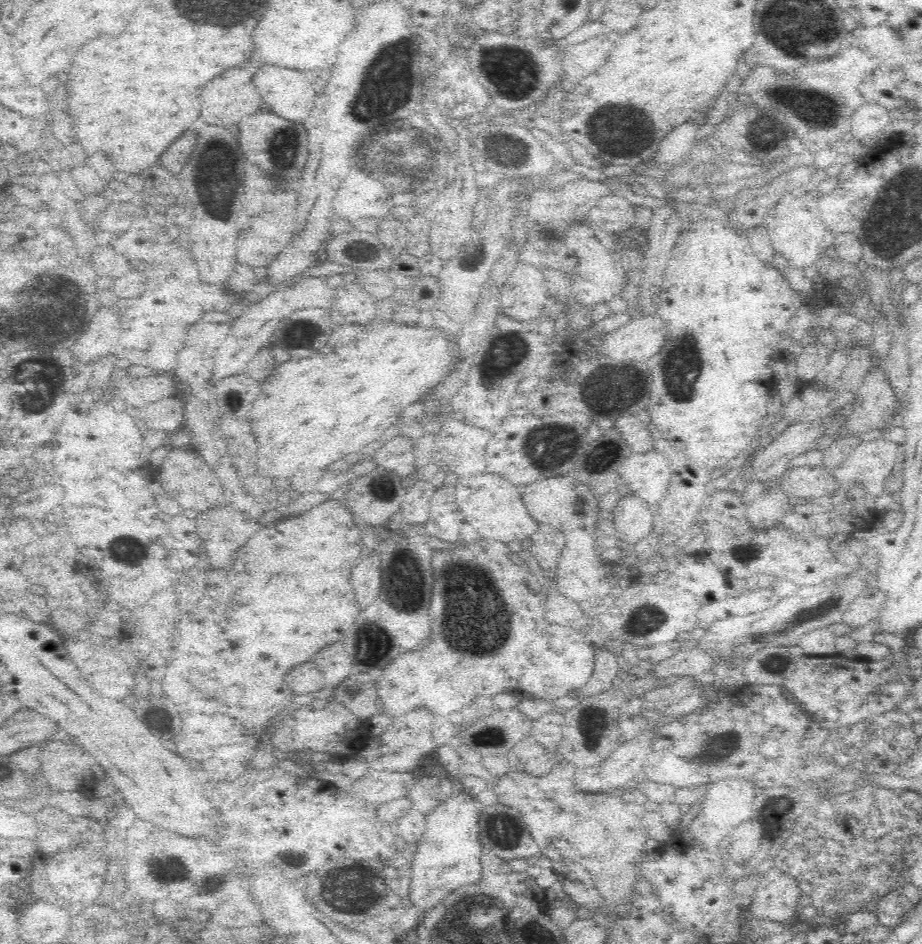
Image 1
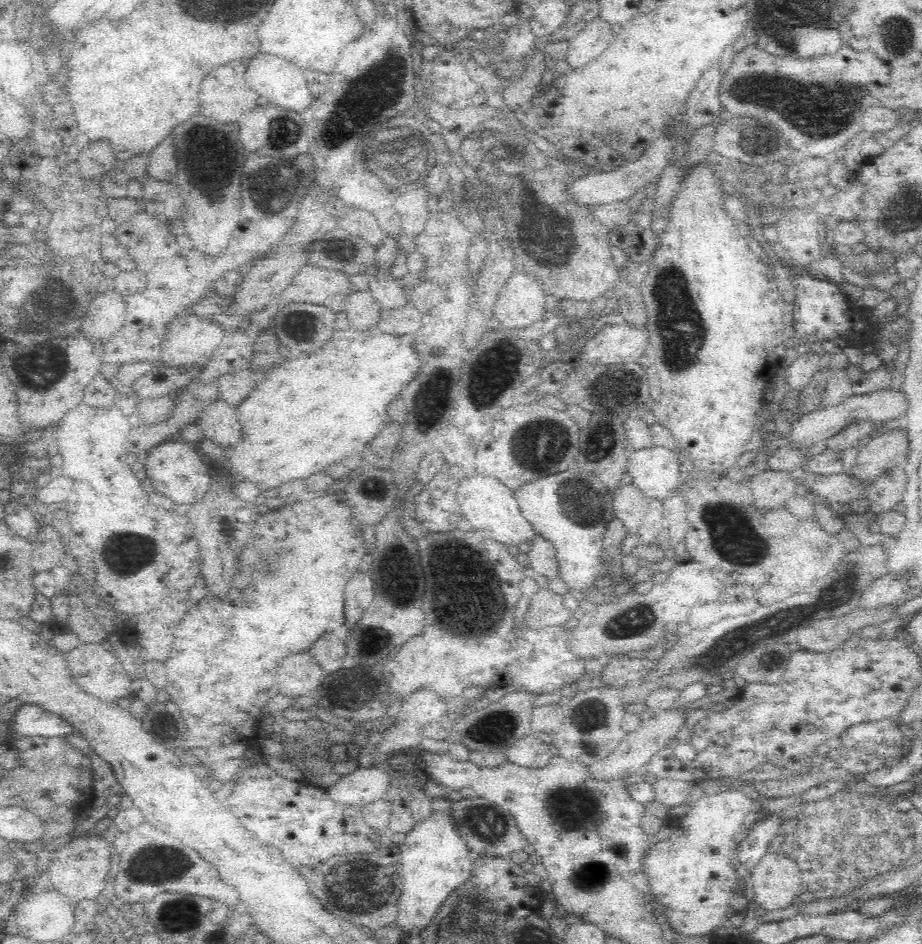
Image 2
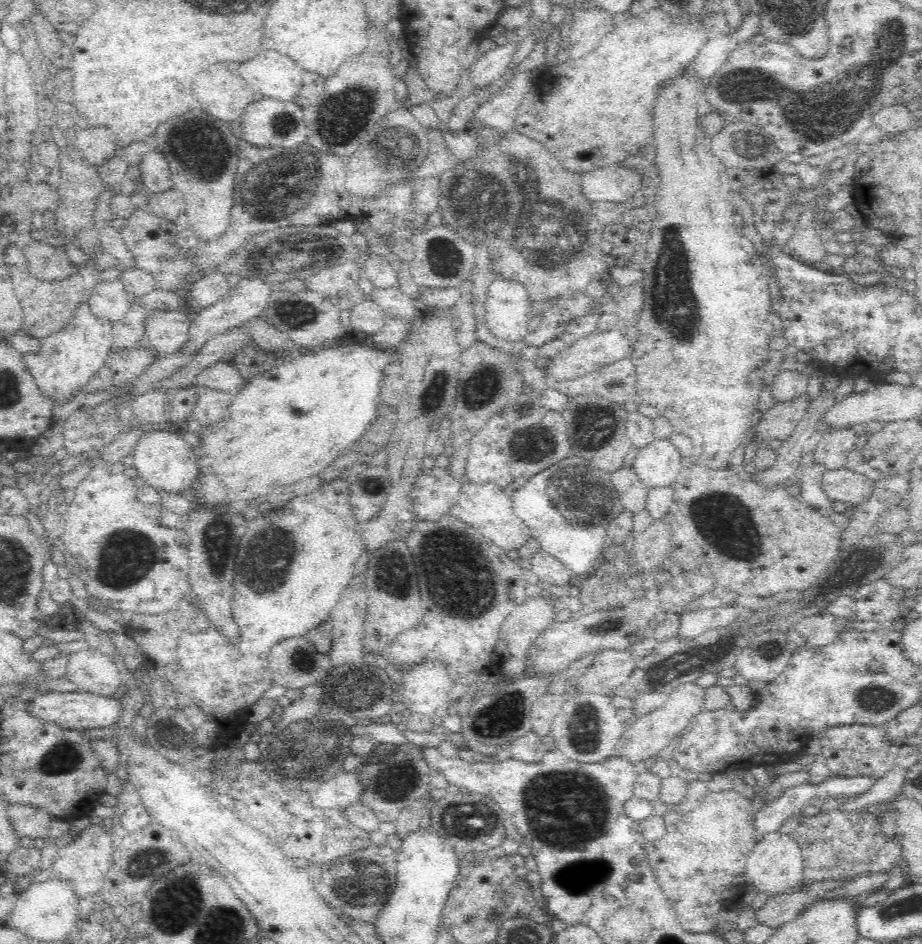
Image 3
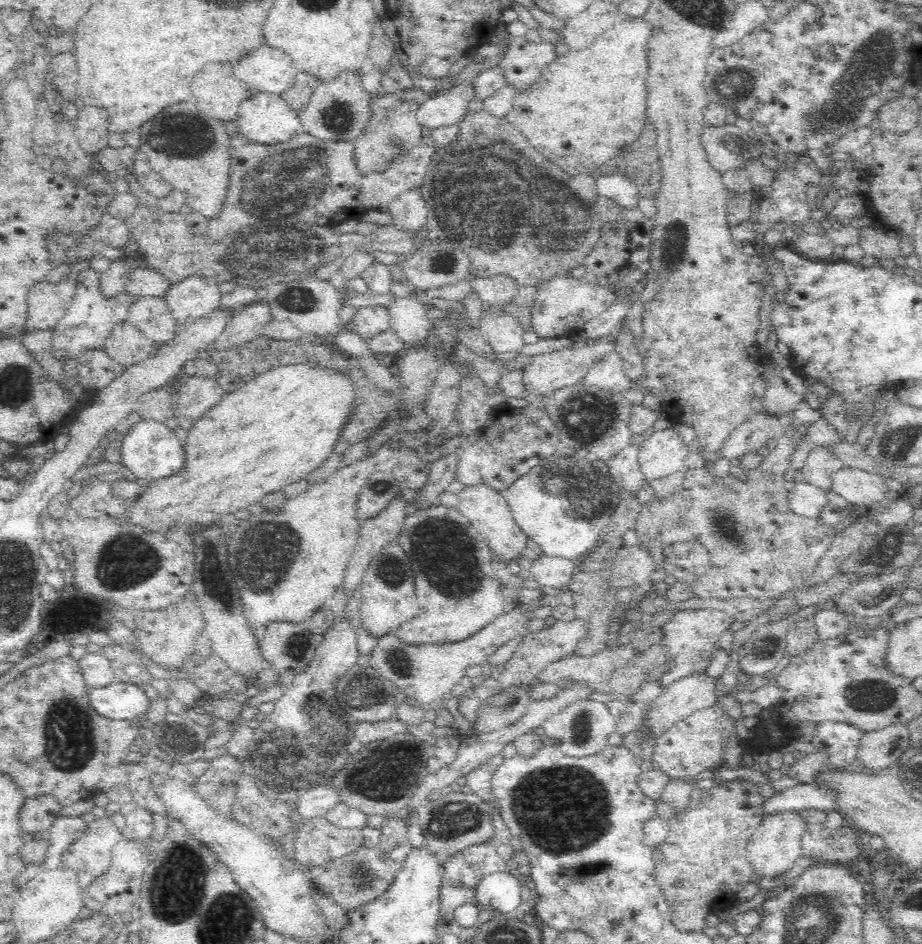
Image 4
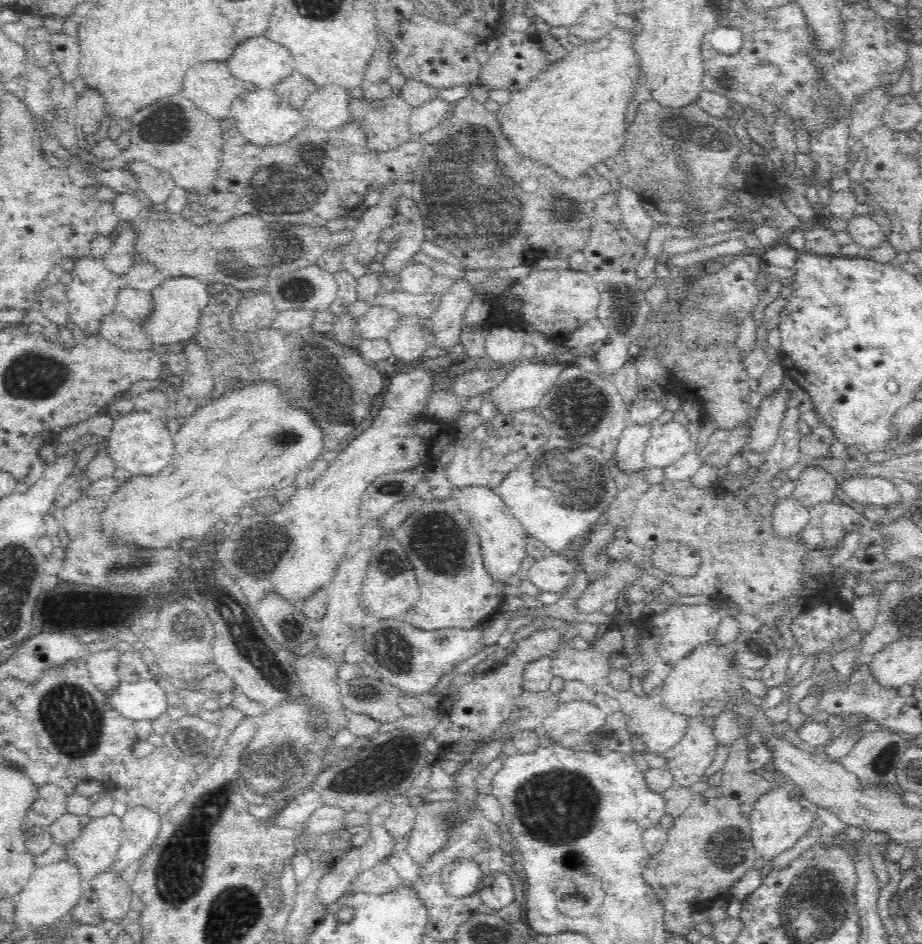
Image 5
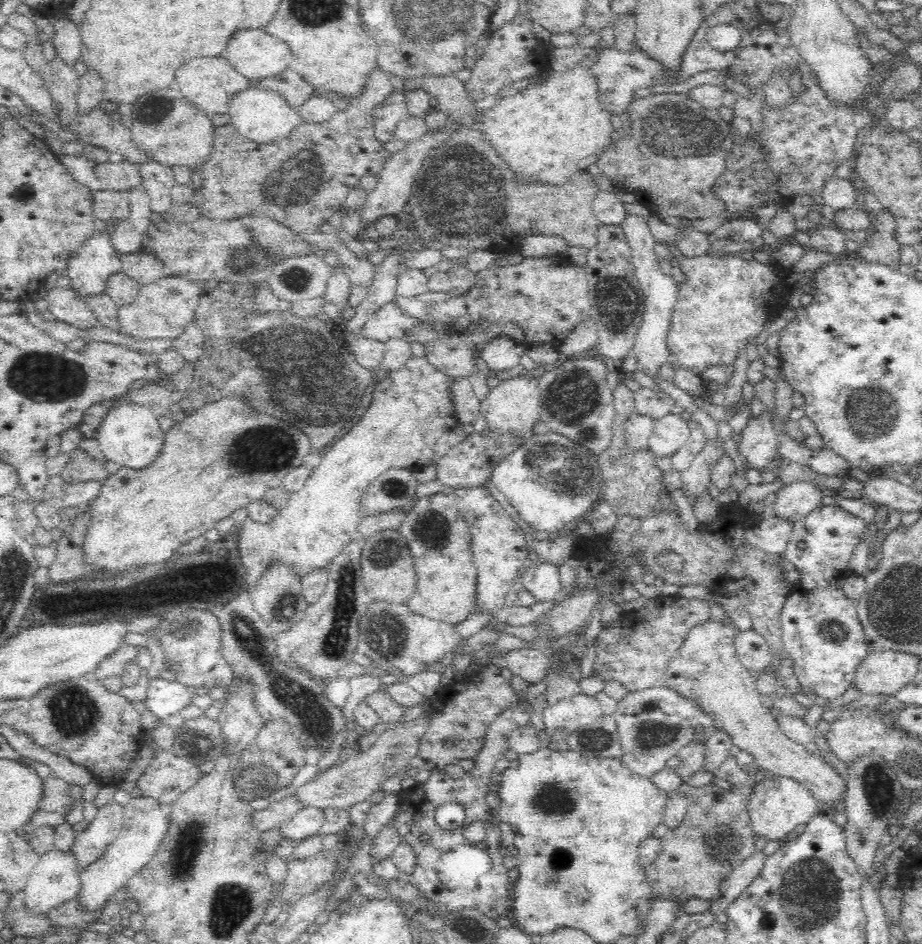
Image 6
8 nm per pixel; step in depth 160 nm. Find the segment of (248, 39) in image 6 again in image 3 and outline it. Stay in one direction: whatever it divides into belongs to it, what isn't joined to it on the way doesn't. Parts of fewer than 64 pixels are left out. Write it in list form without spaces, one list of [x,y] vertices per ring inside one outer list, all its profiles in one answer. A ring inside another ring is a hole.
[[[266,50],[254,60],[240,66],[240,76],[250,80],[250,84],[264,96],[292,102],[302,86],[302,68],[296,66],[288,56]],[[256,80],[272,80],[274,84],[256,84]]]

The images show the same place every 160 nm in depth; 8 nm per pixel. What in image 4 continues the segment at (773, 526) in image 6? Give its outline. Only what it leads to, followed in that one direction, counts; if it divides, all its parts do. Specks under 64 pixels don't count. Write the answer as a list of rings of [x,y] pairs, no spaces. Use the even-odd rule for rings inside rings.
[[[802,480],[789,492],[790,508],[802,516],[818,517],[822,508],[829,503],[826,494],[828,494],[826,489]]]

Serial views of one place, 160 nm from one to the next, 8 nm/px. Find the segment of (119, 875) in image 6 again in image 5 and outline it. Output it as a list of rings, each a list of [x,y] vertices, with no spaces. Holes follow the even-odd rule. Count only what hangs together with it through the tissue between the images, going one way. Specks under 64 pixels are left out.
[[[144,806],[129,807],[121,818],[122,842],[115,870],[125,870],[130,864],[144,858],[160,832],[161,817]]]

